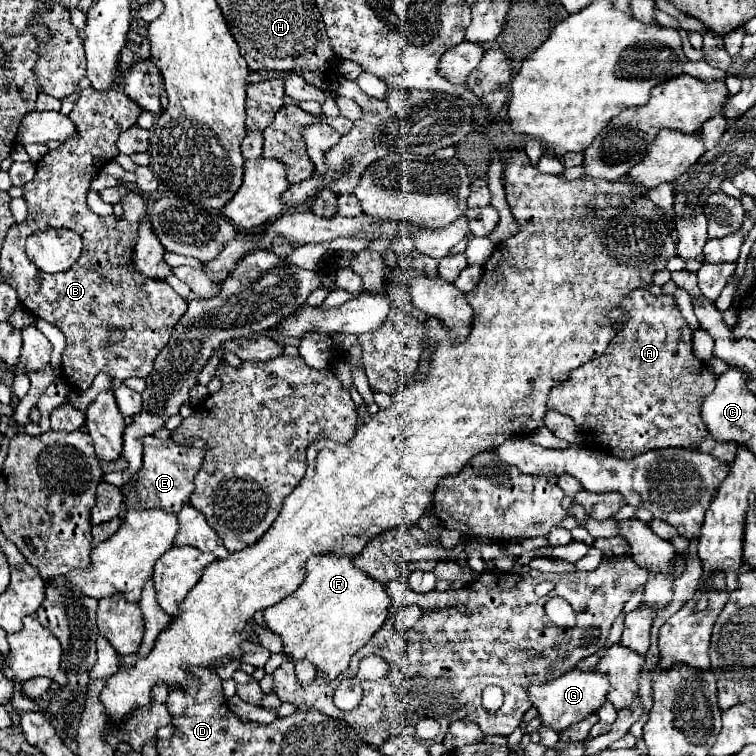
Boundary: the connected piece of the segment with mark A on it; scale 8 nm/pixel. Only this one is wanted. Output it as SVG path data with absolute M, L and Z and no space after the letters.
M634 290L626 300L622 300L622 308L614 308L614 320L622 322L624 328L608 344L604 356L574 368L574 372L566 376L564 384L554 386L548 396L548 408L570 416L586 436L586 444L616 458L634 458L648 450L666 446L698 446L708 436L700 418L700 406L714 390L716 378L708 370L708 364L694 356L692 330L676 308L676 300L664 294L652 296L648 290Z

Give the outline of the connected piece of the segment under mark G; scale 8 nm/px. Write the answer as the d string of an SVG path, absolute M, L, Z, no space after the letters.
M570 670L568 674L562 674L560 678L550 680L546 684L540 684L540 686L532 684L528 688L528 694L530 694L532 706L538 710L542 724L560 734L568 726L580 722L582 718L586 718L588 714L598 710L606 702L608 688L610 688L610 684L608 684L608 678L604 674L598 674L594 670L592 672Z

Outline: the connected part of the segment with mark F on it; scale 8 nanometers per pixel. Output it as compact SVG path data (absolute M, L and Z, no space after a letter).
M326 554L326 556L312 556L306 562L306 578L298 586L298 592L284 598L276 606L266 608L262 614L270 632L282 638L282 644L284 644L282 652L290 662L296 664L300 660L308 660L314 664L318 674L324 674L326 682L332 682L336 676L340 676L348 668L350 658L386 622L388 608L390 608L390 596L386 594L386 588L380 582L370 580L364 572L360 572L354 566L352 558L346 558L346 556L338 558L338 556Z

